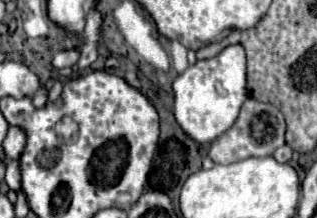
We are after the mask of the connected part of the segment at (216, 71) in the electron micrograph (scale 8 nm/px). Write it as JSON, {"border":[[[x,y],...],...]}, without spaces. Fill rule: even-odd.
{"border":[[[231,45],[213,59],[197,61],[175,79],[173,91],[175,91],[175,119],[181,125],[181,129],[197,143],[211,143],[221,133],[233,127],[233,121],[237,119],[239,109],[247,99],[243,47]]]}

